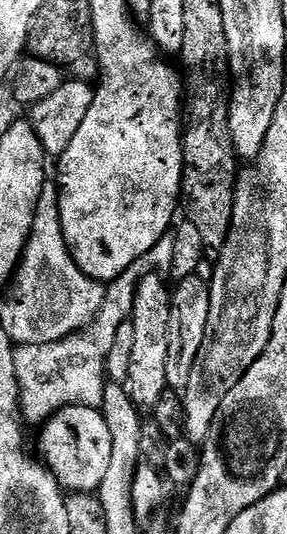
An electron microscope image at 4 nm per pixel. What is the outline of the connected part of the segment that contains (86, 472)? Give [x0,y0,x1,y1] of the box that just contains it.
[38,406,112,494]

